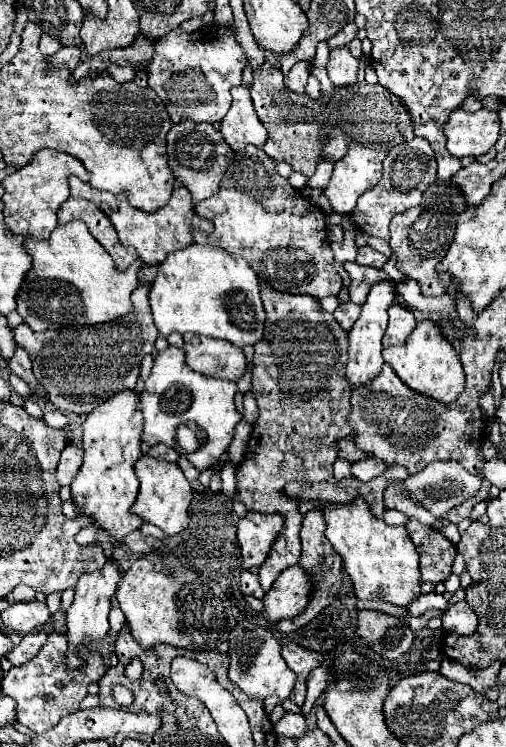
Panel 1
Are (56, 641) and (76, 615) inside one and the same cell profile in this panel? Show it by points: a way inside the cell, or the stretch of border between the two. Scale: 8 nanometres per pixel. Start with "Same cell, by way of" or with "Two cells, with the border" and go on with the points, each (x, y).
Two cells, with the border (66, 633), (68, 637), (67, 665), (73, 669), (84, 665), (78, 648), (92, 642), (97, 643)

